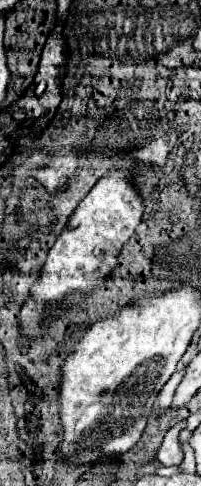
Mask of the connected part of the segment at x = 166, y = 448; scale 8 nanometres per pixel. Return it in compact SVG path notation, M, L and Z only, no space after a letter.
M185 420L177 422L167 434L157 452L157 458L163 466L179 466L183 462L183 452L179 448L179 432L185 428Z

